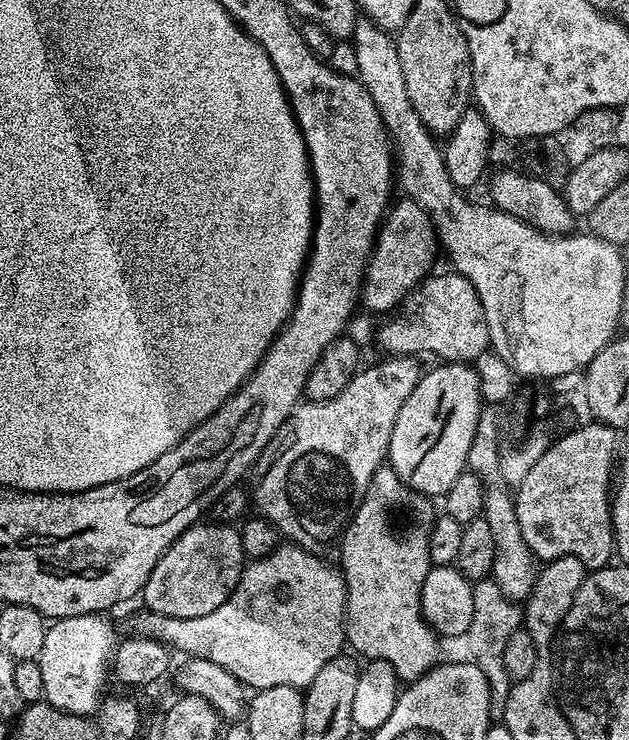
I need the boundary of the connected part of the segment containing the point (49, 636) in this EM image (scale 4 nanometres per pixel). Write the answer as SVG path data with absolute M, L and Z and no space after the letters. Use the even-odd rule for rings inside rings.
M104 614L67 616L61 620L53 619L48 624L38 661L42 670L43 699L58 710L91 717L92 711L101 707L118 647L116 632L108 618Z

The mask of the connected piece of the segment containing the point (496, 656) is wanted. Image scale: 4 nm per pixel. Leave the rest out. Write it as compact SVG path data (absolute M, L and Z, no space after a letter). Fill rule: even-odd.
M494 582L477 583L473 590L473 600L473 620L466 635L466 646L471 654L469 657L486 675L488 688L491 690L490 718L498 722L504 717L506 698L512 685L503 664L503 648L507 639L521 627L522 612L517 601L508 600Z

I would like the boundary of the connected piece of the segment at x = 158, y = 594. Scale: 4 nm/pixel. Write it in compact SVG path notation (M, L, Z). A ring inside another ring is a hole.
M197 522L178 537L164 551L162 558L154 566L150 578L142 593L143 607L154 614L162 614L170 618L202 618L202 614L210 614L210 610L218 610L226 598L238 586L246 567L246 557L242 550L242 538L235 527L215 522Z

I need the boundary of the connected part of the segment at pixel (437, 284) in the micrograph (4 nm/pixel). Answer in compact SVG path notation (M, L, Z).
M448 270L445 276L436 275L429 275L419 288L411 292L402 310L388 318L393 320L379 325L375 343L380 343L388 351L385 353L392 356L419 357L420 352L429 352L432 356L440 356L436 358L444 362L476 362L490 348L482 302L474 286L459 272Z

